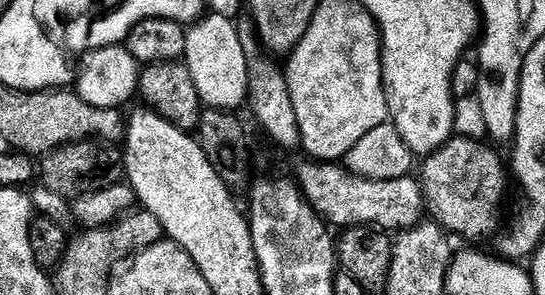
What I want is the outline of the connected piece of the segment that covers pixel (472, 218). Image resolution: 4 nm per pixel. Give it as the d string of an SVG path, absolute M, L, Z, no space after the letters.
M458 136L422 161L423 169L417 172L417 179L423 191L426 215L434 223L452 237L479 240L482 236L490 237L496 231L499 206L503 202L503 190L507 180L509 184L509 176L505 171L504 157L502 160L490 143L482 144L479 140Z

